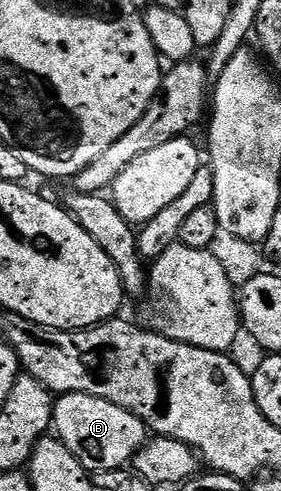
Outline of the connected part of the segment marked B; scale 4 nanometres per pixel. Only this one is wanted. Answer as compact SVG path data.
M67 392L56 397L53 428L56 439L65 443L67 450L79 458L90 474L124 469L147 443L146 426L134 412L82 392Z

